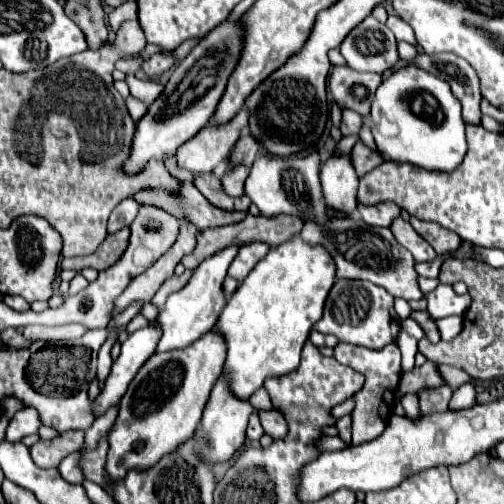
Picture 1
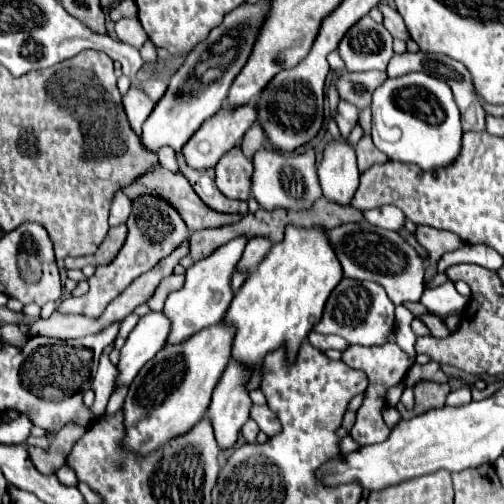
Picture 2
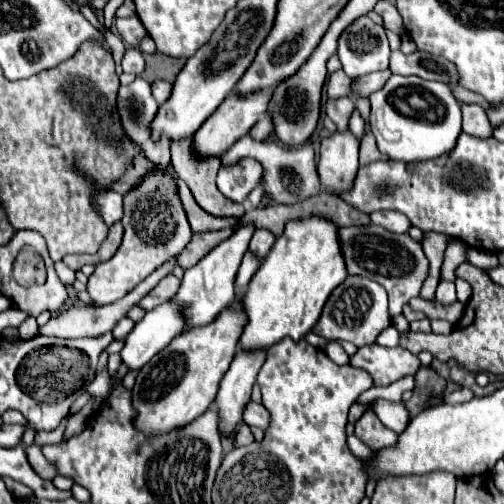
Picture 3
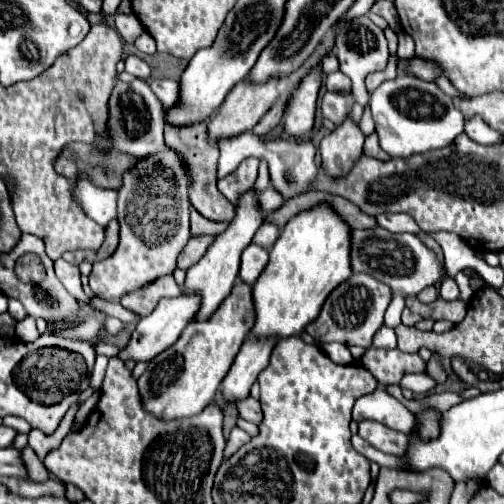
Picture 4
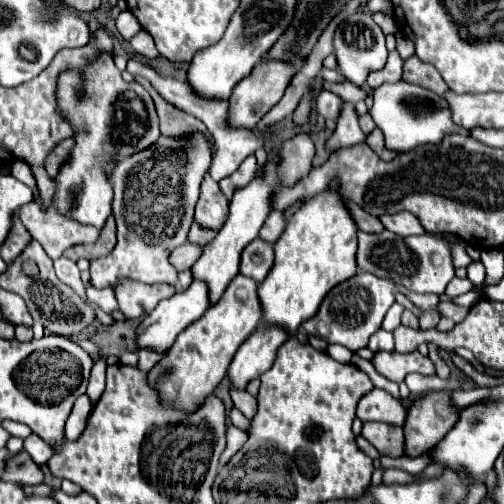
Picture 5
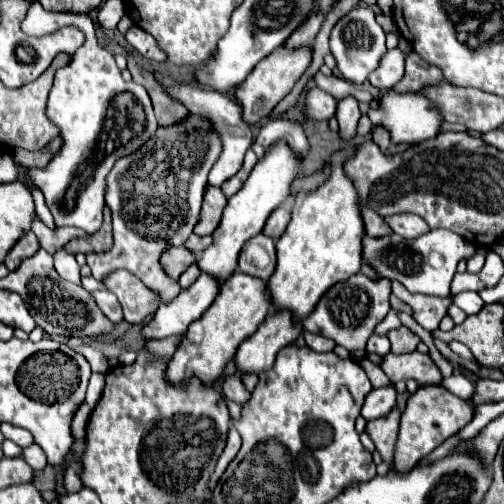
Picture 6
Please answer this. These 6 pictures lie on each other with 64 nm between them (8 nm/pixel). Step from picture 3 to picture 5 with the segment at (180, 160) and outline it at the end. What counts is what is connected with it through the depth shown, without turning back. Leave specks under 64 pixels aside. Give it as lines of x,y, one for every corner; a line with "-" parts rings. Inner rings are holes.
134,76
134,80
144,84
144,88
148,88
148,92
156,104
156,112
160,116
160,132
164,136
178,138
178,136
186,136
188,132
194,132
194,130
206,132
206,126
200,120
196,120
192,114
188,114
180,108
172,108
172,104
166,104
166,100
152,88
152,84
144,76
-
206,174
200,188
200,200
196,206
196,224
202,228
218,230
228,216
228,200
220,192
218,184

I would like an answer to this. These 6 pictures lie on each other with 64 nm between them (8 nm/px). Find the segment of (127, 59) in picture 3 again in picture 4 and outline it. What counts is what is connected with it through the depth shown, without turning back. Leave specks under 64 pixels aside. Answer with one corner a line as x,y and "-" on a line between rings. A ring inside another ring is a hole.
130,56
126,60
126,72
136,76
136,78
144,78
144,80
150,78
150,66
142,58
138,58
138,56

